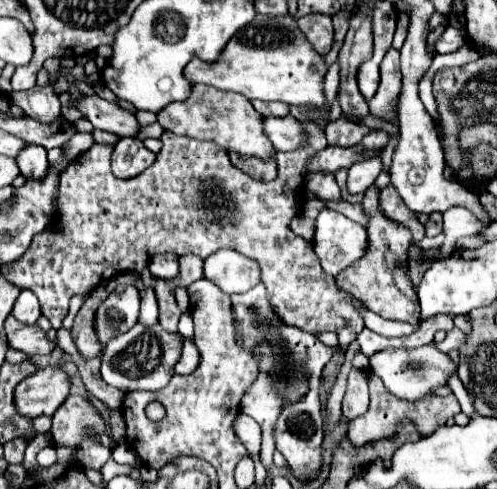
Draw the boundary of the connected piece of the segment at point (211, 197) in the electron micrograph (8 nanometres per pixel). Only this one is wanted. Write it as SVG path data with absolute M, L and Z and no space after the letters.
M303 121L303 125L309 133L307 145L293 153L277 153L275 159L279 175L271 183L261 183L251 179L249 175L243 175L243 171L231 165L227 151L215 147L215 143L179 137L171 131L165 131L161 135L163 149L157 153L157 161L133 179L119 179L111 173L109 159L114 147L93 145L63 171L55 215L55 225L59 225L59 229L47 227L43 229L43 233L37 233L23 257L9 265L1 265L1 273L19 289L31 289L41 303L41 313L51 321L53 329L59 329L63 317L69 311L69 299L73 295L85 297L93 287L101 285L103 279L107 281L119 271L143 271L149 263L147 249L165 249L167 245L167 249L171 251L171 245L175 243L199 243L199 257L209 257L219 249L235 249L259 261L261 279L267 287L267 295L283 321L309 333L333 331L339 337L339 347L343 347L345 351L345 347L361 333L363 319L353 309L349 299L339 293L335 279L331 275L323 275L311 243L303 237L297 237L289 229L291 219L299 213L301 207L301 199L297 193L301 193L307 175L305 163L311 155L315 155L315 151L327 147L325 133L315 121Z

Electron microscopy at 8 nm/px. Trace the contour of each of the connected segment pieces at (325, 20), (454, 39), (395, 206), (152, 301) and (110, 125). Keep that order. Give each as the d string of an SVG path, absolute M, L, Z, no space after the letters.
M309 13L297 19L299 29L303 31L303 35L307 37L307 41L313 45L313 49L323 57L333 49L333 35L335 29L331 25L331 15L323 15L323 13Z
M447 27L445 35L441 35L441 39L437 41L437 51L439 53L453 53L457 49L461 49L467 43L467 35L463 29L455 29L455 27Z
M387 185L383 189L381 207L383 207L383 211L385 211L387 217L391 217L391 219L395 219L395 221L399 221L403 225L407 225L411 229L411 233L413 233L413 239L421 241L425 237L425 229L423 229L423 223L419 221L417 213L403 205L403 199L399 197L399 193L395 191L393 185Z
M141 287L141 311L139 311L139 323L141 325L155 325L159 317L159 309L157 309L157 299L151 287Z
M97 95L79 97L77 101L73 101L73 107L81 111L83 117L93 123L95 129L103 129L103 131L109 131L121 137L133 137L139 129L139 123L133 113Z

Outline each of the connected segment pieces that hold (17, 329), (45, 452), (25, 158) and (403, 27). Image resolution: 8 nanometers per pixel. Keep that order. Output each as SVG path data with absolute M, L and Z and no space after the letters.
M9 315L5 321L5 333L9 347L25 353L27 357L45 355L55 347L55 343L51 343L37 325L23 325L13 315Z
M45 447L45 449L41 449L41 451L37 453L37 463L39 463L41 467L49 467L49 465L53 465L55 461L57 461L55 447Z
M25 145L19 155L15 157L19 169L21 169L21 175L27 177L27 179L43 179L43 175L47 173L47 151L39 145Z
M401 14L398 16L396 30L393 37L392 47L400 50L406 39L407 29L409 25L409 16L407 14Z

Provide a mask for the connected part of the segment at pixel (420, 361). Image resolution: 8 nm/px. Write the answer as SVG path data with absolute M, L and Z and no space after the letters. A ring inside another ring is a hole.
M421 345L415 349L383 349L371 357L371 369L381 377L385 389L405 401L419 401L423 397L433 395L433 391L447 385L451 375L455 373L455 363L447 353L435 349L435 345Z

